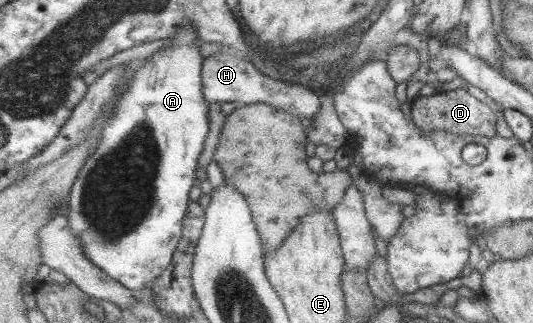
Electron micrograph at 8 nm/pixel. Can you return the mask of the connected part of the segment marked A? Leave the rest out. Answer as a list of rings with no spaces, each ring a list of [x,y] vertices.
[[[187,22],[187,24],[181,27],[179,32],[169,36],[168,39],[171,40],[171,44],[165,50],[152,54],[151,57],[136,66],[131,82],[128,83],[130,91],[120,99],[120,104],[117,106],[116,111],[114,111],[114,115],[108,117],[108,123],[104,125],[101,145],[82,169],[69,197],[69,213],[67,217],[71,234],[77,236],[83,242],[83,251],[86,253],[86,256],[114,280],[120,281],[137,293],[148,292],[151,284],[157,278],[160,278],[164,271],[172,264],[176,249],[183,237],[183,228],[186,224],[189,206],[193,201],[192,192],[195,189],[194,184],[196,182],[194,180],[196,180],[196,170],[199,167],[199,158],[204,152],[208,134],[211,133],[211,103],[204,97],[205,59],[202,56],[202,51],[200,51],[201,40],[199,34],[195,32],[195,26],[191,22]]]

